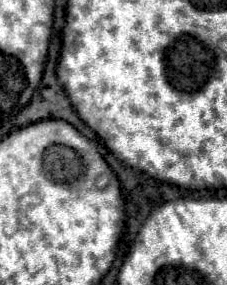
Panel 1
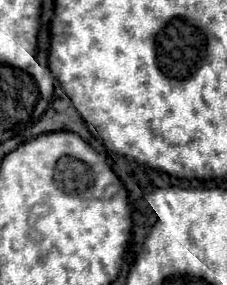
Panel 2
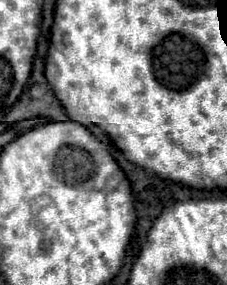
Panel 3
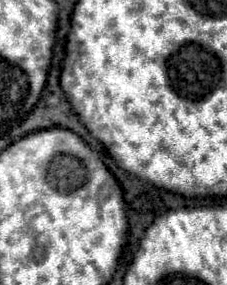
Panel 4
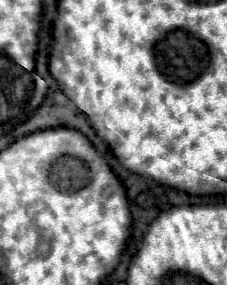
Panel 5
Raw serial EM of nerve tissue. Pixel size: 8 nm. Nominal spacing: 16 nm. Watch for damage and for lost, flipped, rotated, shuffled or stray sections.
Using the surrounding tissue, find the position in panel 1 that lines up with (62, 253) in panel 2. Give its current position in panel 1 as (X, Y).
(52, 244)

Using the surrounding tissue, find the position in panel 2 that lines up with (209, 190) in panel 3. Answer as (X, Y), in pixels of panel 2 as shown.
(188, 179)

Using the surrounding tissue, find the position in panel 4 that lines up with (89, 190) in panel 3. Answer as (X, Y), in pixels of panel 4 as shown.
(82, 198)

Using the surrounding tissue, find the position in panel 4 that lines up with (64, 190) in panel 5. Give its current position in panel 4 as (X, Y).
(62, 190)

